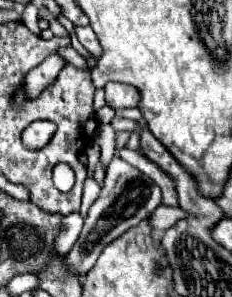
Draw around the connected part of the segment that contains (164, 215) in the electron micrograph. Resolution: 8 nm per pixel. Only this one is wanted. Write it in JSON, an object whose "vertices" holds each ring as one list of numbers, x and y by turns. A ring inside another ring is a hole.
{"vertices":[[160,205,149,217,152,227,152,237,161,240,167,229,172,227,176,221,187,217,188,213,180,208,170,208]]}

